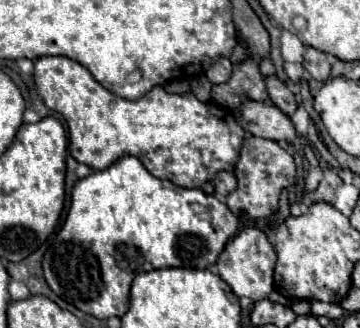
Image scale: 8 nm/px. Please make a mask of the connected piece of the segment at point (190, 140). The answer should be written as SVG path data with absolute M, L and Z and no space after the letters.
M39 57L35 61L33 71L35 87L43 97L45 105L63 115L69 129L69 153L79 161L89 165L91 169L105 169L121 155L133 155L141 159L147 171L159 179L169 179L179 187L201 187L205 181L211 181L217 171L233 171L239 151L245 139L245 131L237 125L235 117L227 113L217 103L203 103L193 93L167 93L163 87L153 87L141 99L129 101L113 95L101 83L93 79L93 75L77 61L69 57Z

